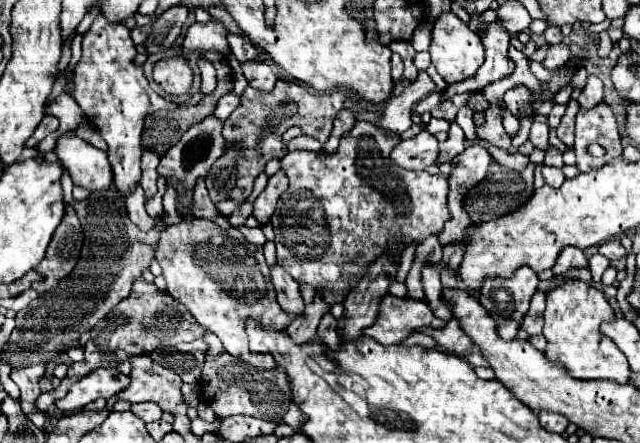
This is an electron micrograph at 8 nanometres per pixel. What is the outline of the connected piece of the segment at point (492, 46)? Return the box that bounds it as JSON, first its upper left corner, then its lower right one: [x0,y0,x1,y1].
[443,20,515,100]

